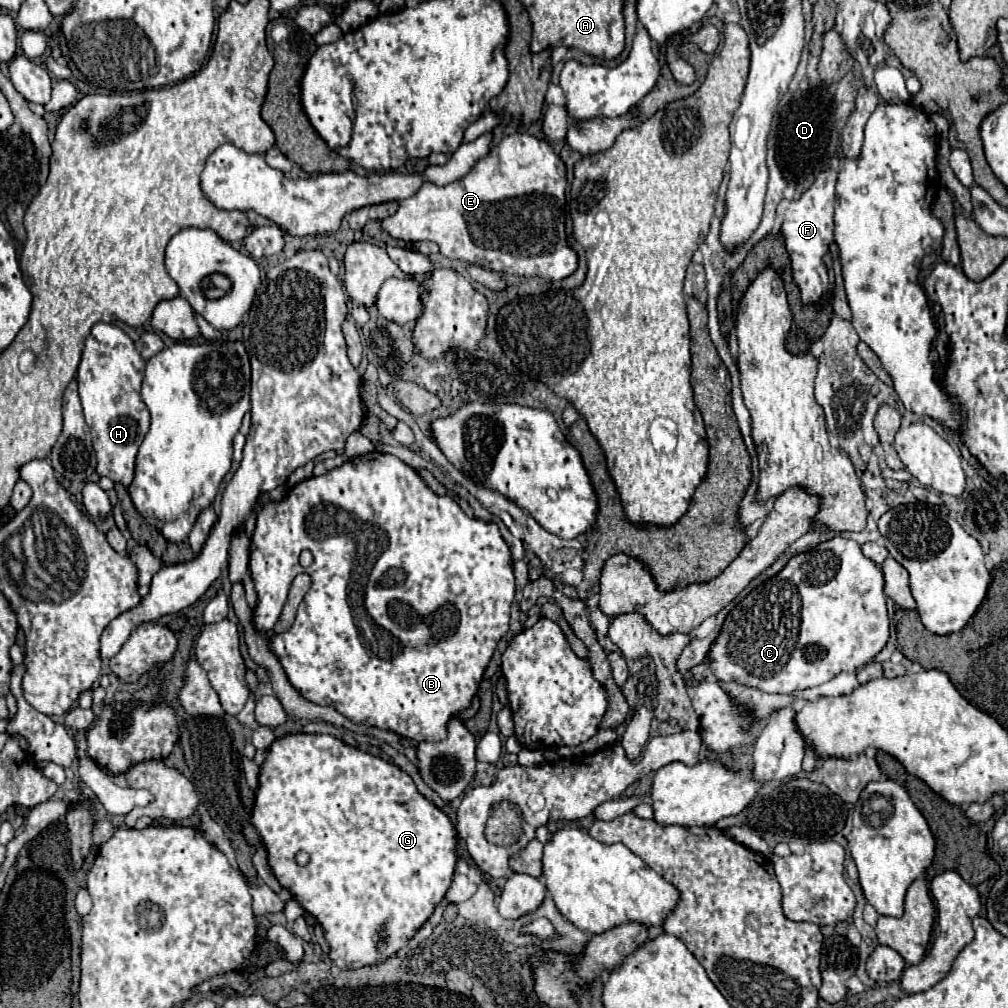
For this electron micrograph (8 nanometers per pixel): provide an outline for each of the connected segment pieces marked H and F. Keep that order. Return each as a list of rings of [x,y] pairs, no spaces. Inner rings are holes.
[[[98,322],[86,338],[78,366],[78,392],[84,418],[98,458],[96,472],[114,482],[130,486],[134,480],[136,454],[150,428],[150,414],[140,400],[144,360],[134,342],[118,326]]]
[[[822,172],[816,176],[814,184],[800,196],[800,200],[782,200],[776,208],[776,216],[782,220],[780,234],[784,236],[784,246],[790,258],[792,266],[792,278],[796,288],[800,290],[802,304],[818,304],[824,294],[830,290],[828,282],[828,266],[824,262],[824,256],[830,252],[830,246],[834,244],[834,200],[836,200],[836,176],[822,176]]]

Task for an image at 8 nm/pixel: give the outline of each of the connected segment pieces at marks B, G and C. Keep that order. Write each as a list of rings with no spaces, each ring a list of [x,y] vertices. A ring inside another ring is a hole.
[[[368,452],[362,456],[350,458],[340,468],[334,468],[322,476],[314,476],[314,478],[308,478],[296,484],[282,502],[266,504],[258,512],[258,522],[256,522],[256,530],[254,530],[252,544],[250,544],[250,574],[254,580],[254,588],[258,592],[254,624],[258,630],[264,630],[264,632],[274,628],[282,612],[282,606],[286,602],[292,580],[298,574],[308,574],[312,578],[310,590],[306,592],[304,600],[298,606],[294,626],[288,632],[276,634],[272,638],[272,650],[282,662],[284,672],[288,680],[292,682],[292,686],[310,702],[320,704],[320,706],[334,706],[340,714],[346,714],[346,718],[350,718],[352,722],[386,728],[386,730],[396,732],[398,736],[412,738],[416,742],[442,740],[446,736],[446,722],[454,714],[470,706],[498,640],[508,632],[510,604],[514,598],[512,556],[510,556],[508,544],[500,536],[498,526],[484,522],[484,520],[468,518],[450,496],[436,496],[424,484],[424,480],[418,476],[416,470],[406,466],[396,456],[382,454],[382,452]],[[302,550],[310,550],[314,556],[314,562],[308,568],[302,568],[298,562],[298,556]]]
[[[288,734],[284,738],[274,740],[268,750],[268,758],[262,764],[252,824],[264,840],[264,846],[268,850],[268,862],[278,882],[288,888],[292,896],[304,906],[304,910],[310,912],[322,924],[326,940],[330,944],[330,958],[338,968],[362,968],[390,958],[396,950],[406,946],[414,932],[432,916],[434,908],[442,902],[444,894],[452,884],[452,874],[456,866],[456,830],[452,828],[450,818],[416,790],[412,778],[406,772],[378,756],[360,752],[358,748],[348,746],[330,734]],[[298,850],[306,850],[310,854],[310,862],[306,866],[298,866],[294,862],[294,854]]]
[[[834,536],[794,556],[774,578],[752,590],[728,614],[718,640],[710,648],[710,662],[692,668],[692,674],[698,680],[736,682],[768,694],[792,694],[796,690],[816,688],[840,672],[854,672],[870,662],[888,642],[884,584],[882,568],[862,554],[858,542]]]

